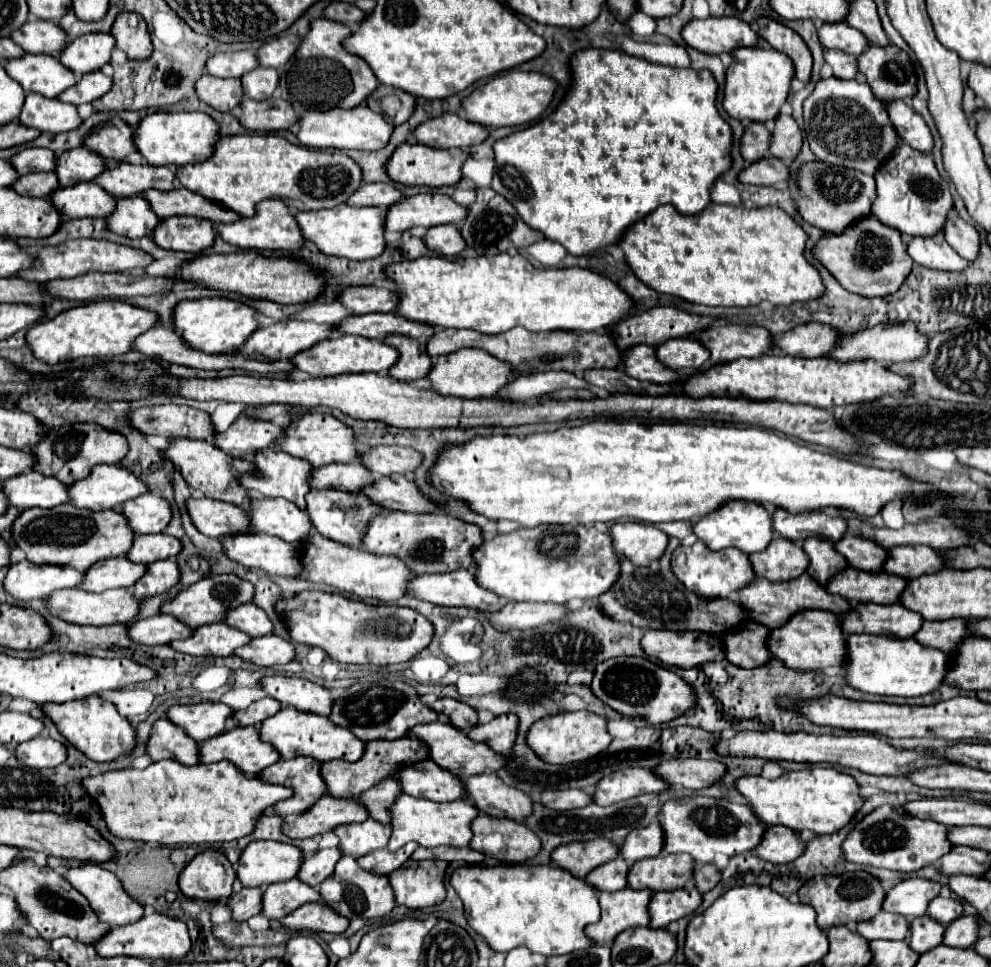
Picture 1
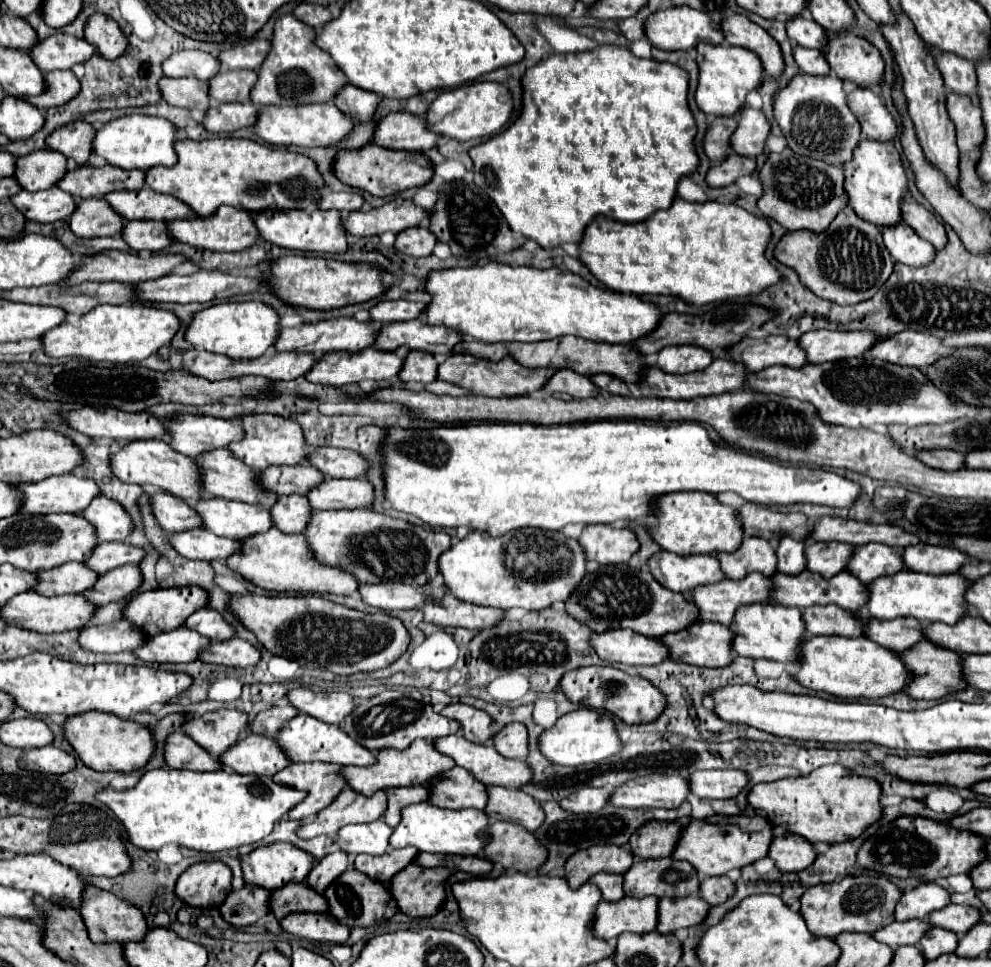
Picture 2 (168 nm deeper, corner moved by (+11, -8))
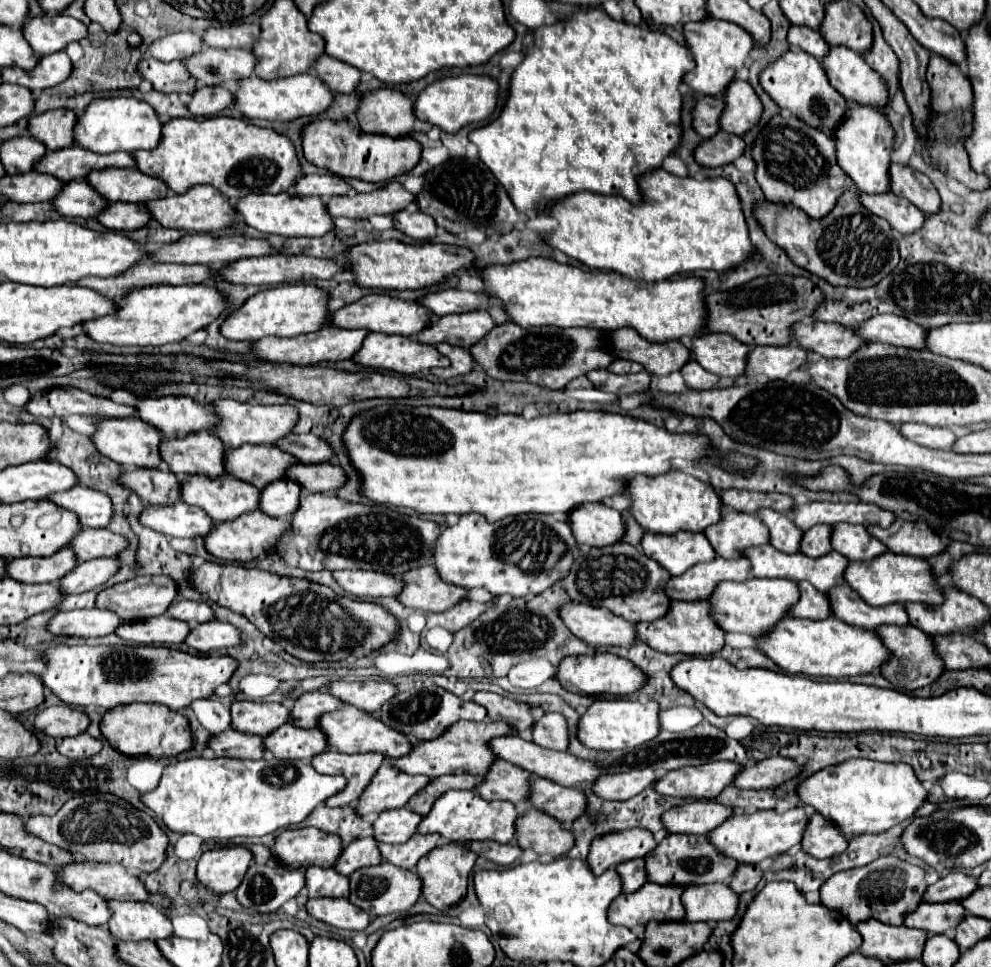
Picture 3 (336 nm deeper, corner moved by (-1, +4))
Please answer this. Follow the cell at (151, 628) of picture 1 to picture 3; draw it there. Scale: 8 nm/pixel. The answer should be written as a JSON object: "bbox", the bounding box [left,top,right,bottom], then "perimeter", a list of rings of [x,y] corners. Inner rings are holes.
{"bbox":[46,609,122,637],"perimeter":[[[84,609],[84,611],[60,611],[56,613],[46,629],[52,635],[66,635],[66,637],[102,637],[114,633],[122,621],[118,615],[102,609]]]}

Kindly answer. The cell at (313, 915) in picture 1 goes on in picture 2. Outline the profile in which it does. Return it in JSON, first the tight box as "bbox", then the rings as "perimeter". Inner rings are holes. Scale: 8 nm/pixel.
{"bbox":[280,913,348,943],"perimeter":[[[300,913],[300,915],[286,915],[280,921],[280,927],[286,933],[292,933],[302,939],[312,941],[326,941],[326,943],[346,943],[348,927],[336,923],[328,913]]]}

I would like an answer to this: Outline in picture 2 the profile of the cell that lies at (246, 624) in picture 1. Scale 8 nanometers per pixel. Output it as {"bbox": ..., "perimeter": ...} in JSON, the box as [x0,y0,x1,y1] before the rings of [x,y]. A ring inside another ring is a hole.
{"bbox":[188,609,236,641],"perimeter":[[[204,609],[204,611],[196,611],[196,615],[190,615],[188,619],[188,629],[198,631],[200,635],[210,637],[212,641],[228,641],[232,637],[236,637],[236,629],[234,625],[230,625],[218,611],[214,609]]]}

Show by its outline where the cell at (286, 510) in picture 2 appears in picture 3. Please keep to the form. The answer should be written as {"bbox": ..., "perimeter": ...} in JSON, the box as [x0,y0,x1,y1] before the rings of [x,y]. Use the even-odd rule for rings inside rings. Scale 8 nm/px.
{"bbox":[258,479,300,519],"perimeter":[[[276,479],[260,491],[258,509],[270,517],[288,519],[288,515],[296,511],[298,499],[300,499],[298,483],[292,483],[290,479]]]}

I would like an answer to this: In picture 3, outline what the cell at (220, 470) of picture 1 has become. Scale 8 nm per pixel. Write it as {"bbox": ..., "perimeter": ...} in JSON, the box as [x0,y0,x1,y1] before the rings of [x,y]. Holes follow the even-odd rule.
{"bbox":[92,415,162,467],"perimeter":[[[134,415],[128,419],[112,419],[112,417],[100,419],[98,417],[92,423],[94,423],[92,443],[104,457],[108,457],[120,465],[126,465],[126,467],[158,467],[158,463],[160,463],[158,445],[162,441],[162,437],[152,425],[136,419]]]}

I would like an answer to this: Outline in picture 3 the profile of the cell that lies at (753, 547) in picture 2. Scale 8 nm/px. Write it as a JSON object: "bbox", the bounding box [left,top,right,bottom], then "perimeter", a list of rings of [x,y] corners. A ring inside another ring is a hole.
{"bbox":[704,509,768,559],"perimeter":[[[722,509],[720,523],[706,527],[704,535],[714,547],[716,555],[724,559],[740,559],[744,547],[768,543],[768,529],[756,515],[728,509]]]}

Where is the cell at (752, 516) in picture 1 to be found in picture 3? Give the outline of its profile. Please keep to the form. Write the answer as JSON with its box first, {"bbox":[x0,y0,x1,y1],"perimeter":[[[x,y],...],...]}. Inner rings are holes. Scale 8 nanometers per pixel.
{"bbox":[624,471,720,535],"perimeter":[[[668,471],[664,475],[648,477],[648,475],[636,475],[634,479],[628,481],[624,489],[630,497],[630,507],[628,511],[632,517],[644,527],[646,531],[652,533],[666,533],[672,535],[676,531],[692,531],[692,533],[702,533],[704,527],[718,523],[720,519],[720,497],[718,493],[704,481],[684,475],[678,471]]]}

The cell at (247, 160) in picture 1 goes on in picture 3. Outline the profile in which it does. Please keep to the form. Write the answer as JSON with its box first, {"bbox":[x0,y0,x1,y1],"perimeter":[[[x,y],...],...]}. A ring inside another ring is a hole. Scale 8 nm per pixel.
{"bbox":[132,117,300,199],"perimeter":[[[176,117],[164,123],[162,137],[158,147],[150,151],[134,151],[132,153],[136,161],[136,169],[142,173],[148,173],[150,177],[158,177],[166,183],[168,189],[174,193],[184,193],[190,185],[196,183],[208,183],[220,189],[222,195],[228,199],[240,199],[250,193],[286,193],[292,189],[292,183],[300,175],[300,163],[296,159],[296,151],[284,135],[278,135],[274,129],[268,127],[256,127],[244,119],[234,119],[234,117]]]}

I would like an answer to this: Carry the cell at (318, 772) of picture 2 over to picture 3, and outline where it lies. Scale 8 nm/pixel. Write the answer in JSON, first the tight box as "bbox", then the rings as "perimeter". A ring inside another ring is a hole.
{"bbox":[312,749,384,807],"perimeter":[[[328,749],[324,755],[316,755],[312,759],[312,767],[324,775],[344,775],[348,779],[348,787],[340,791],[340,795],[328,799],[328,807],[344,807],[354,803],[362,791],[368,787],[378,767],[382,765],[384,755],[380,753],[356,753],[346,755],[336,749]]]}

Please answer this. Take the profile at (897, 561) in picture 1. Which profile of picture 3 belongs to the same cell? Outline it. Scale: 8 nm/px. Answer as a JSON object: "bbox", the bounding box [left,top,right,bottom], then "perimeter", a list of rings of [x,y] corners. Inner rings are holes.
{"bbox":[832,523,888,561],"perimeter":[[[848,523],[832,525],[832,549],[842,553],[850,561],[872,559],[888,551],[878,539],[868,535],[866,527],[848,525]]]}

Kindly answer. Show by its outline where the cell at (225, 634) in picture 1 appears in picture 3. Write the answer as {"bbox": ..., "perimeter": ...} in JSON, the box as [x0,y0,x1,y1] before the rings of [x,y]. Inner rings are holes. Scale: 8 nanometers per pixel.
{"bbox":[114,615,190,645],"perimeter":[[[160,615],[154,619],[142,619],[134,623],[122,623],[114,633],[130,643],[142,645],[176,645],[184,641],[190,627],[184,621]]]}

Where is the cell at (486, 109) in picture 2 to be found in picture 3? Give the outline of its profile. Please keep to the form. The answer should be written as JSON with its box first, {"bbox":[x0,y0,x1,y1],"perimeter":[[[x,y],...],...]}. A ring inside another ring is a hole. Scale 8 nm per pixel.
{"bbox":[414,75,498,133],"perimeter":[[[458,75],[444,77],[430,83],[414,101],[414,115],[420,121],[440,127],[446,133],[456,133],[460,127],[468,123],[476,123],[494,113],[498,95],[498,83],[480,75]]]}

